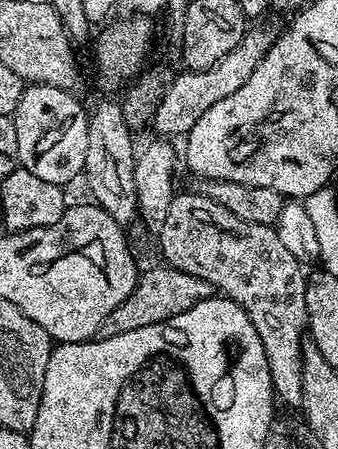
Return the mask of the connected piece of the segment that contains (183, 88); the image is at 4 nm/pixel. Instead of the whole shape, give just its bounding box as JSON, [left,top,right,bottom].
[154,26,281,136]

